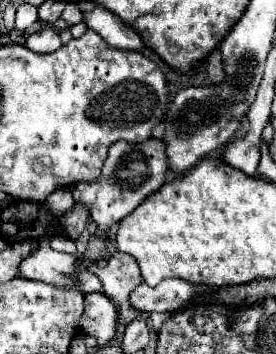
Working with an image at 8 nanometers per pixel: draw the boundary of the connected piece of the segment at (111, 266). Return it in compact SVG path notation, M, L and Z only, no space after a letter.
M115 251L105 267L100 267L94 262L88 267L88 270L101 279L105 295L119 303L121 313L119 313L119 323L131 323L131 317L135 319L139 311L135 311L129 305L129 293L143 283L143 277L139 273L139 267L135 259L127 253Z

